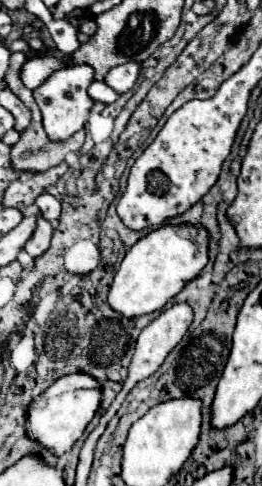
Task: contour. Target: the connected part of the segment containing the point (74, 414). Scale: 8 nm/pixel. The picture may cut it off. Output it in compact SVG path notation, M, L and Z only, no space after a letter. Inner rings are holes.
M73 373L57 379L47 391L43 391L37 399L31 401L27 409L25 431L27 437L37 441L41 447L51 451L55 457L71 451L75 441L83 435L85 427L93 419L97 407L101 403L101 383L87 373Z

